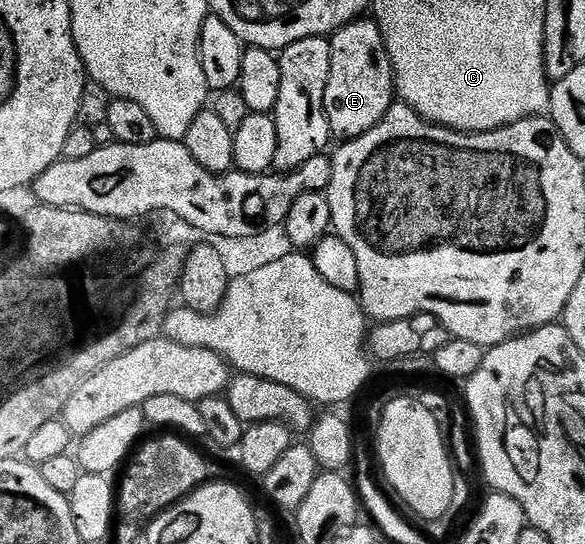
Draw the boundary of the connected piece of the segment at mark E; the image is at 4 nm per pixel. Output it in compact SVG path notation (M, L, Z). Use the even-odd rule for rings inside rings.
M360 18L347 24L330 37L331 65L329 82L325 86L325 114L329 118L331 135L354 138L373 130L381 118L396 103L395 75L391 59L385 50L385 38L379 25L371 18Z

